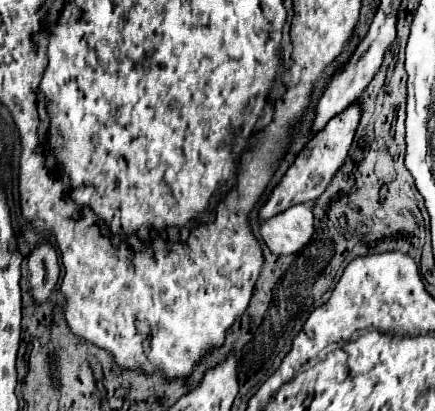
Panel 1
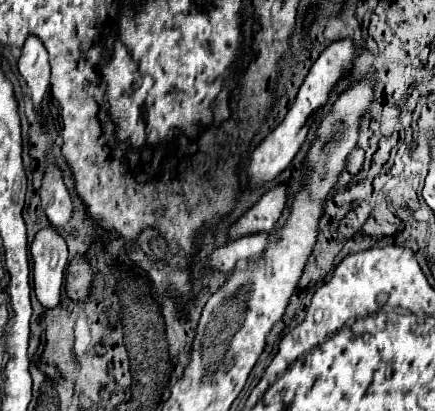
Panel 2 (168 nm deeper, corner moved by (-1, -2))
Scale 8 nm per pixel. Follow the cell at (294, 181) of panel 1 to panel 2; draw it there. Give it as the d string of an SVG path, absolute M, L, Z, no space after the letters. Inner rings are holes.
M279 184L275 188L271 188L269 192L265 192L259 202L249 208L239 220L237 224L231 226L229 236L231 238L239 238L245 236L249 232L271 232L279 220L279 216L285 210L285 202L287 202L287 184Z

